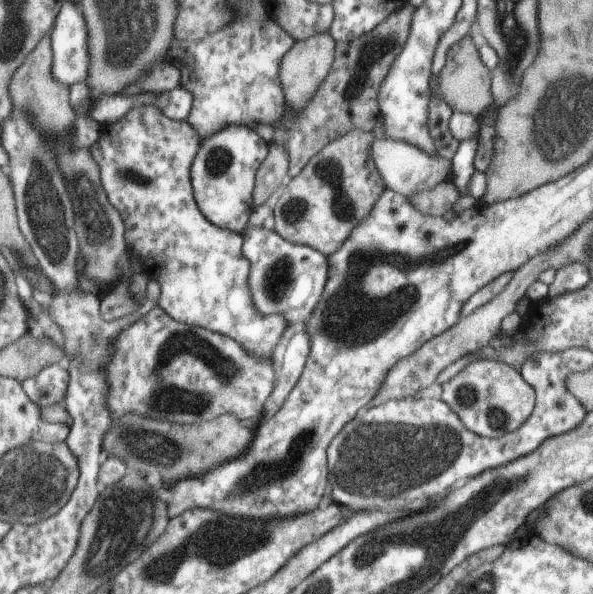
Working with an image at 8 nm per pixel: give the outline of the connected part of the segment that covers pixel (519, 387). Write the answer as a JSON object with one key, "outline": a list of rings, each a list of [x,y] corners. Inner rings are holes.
{"outline":[[[489,360],[469,363],[441,386],[442,399],[459,415],[464,426],[478,436],[491,439],[518,431],[531,418],[538,399],[535,388],[515,367]]]}

